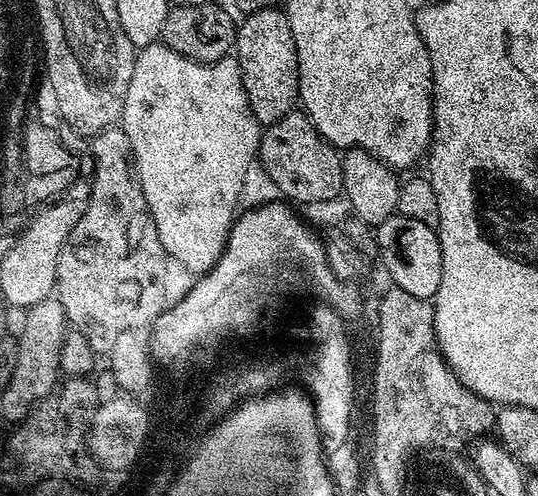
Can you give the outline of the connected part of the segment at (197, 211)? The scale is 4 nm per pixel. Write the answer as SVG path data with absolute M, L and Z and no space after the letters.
M164 43L144 46L138 52L135 67L131 71L131 84L127 87L127 99L123 99L123 111L119 125L125 130L129 140L129 151L133 159L137 182L141 184L141 190L147 199L147 207L155 219L155 231L159 231L159 243L163 243L166 254L176 264L182 265L190 273L200 275L207 272L225 250L225 244L229 238L229 228L232 227L235 214L238 212L237 200L240 199L241 192L245 189L245 176L249 173L249 164L252 161L254 164L261 147L263 129L249 106L247 91L243 87L243 75L236 56L220 57L218 61L192 61L175 51L171 51Z

